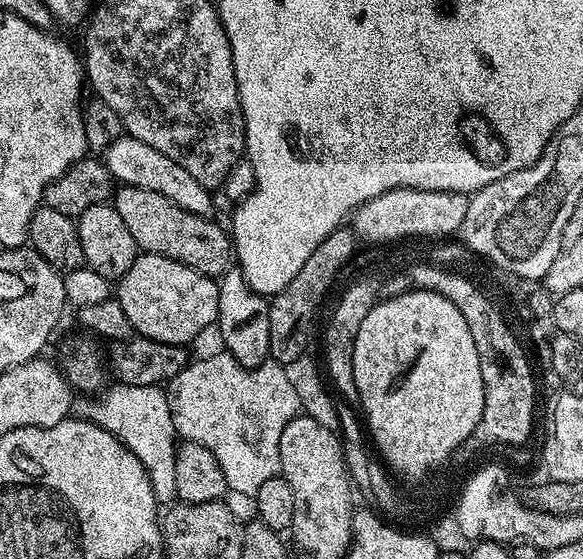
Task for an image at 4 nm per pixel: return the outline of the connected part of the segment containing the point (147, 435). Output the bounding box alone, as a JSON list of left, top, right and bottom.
[74,383,177,507]

